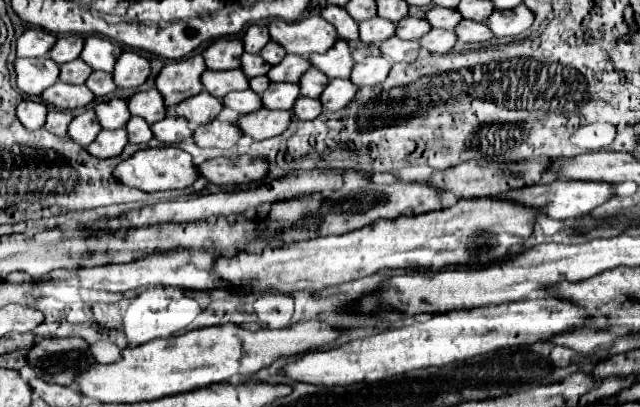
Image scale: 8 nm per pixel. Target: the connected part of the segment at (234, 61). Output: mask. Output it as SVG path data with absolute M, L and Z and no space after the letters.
M219 38L213 40L207 50L201 52L205 66L209 70L233 70L241 66L243 42L239 38Z

